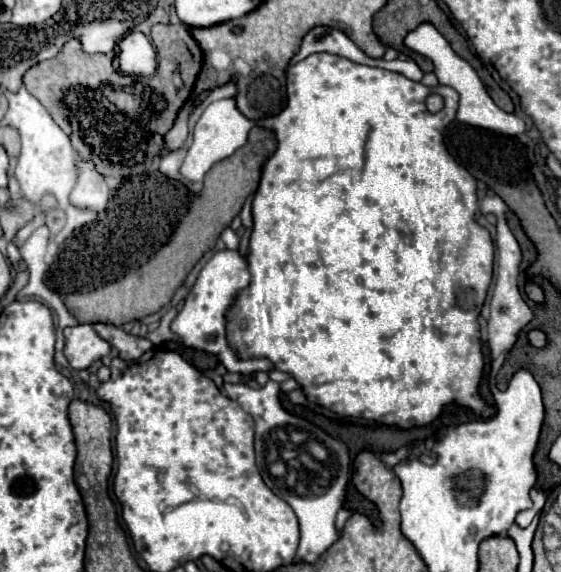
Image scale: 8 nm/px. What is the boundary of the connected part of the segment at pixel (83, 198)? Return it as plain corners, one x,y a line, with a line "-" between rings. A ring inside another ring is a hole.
85,160
79,164
79,170
81,174
69,196
69,202
83,210
103,212
109,200
109,188
105,184
105,178
93,168
91,162
85,162

